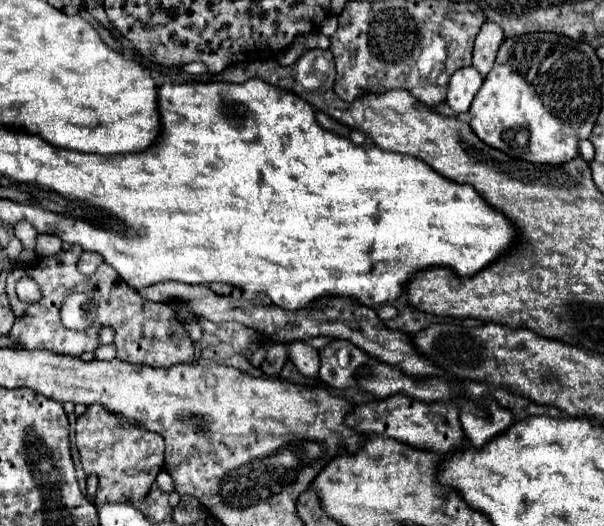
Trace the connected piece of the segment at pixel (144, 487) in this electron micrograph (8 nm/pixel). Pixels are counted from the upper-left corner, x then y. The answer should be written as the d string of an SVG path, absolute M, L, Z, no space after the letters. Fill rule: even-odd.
M101 404L87 408L77 420L77 450L81 456L81 466L87 476L95 474L99 478L99 490L95 494L95 506L99 504L123 504L129 500L145 500L155 482L157 474L163 470L163 450L165 444L161 436L145 430L133 419L123 418L109 412Z

